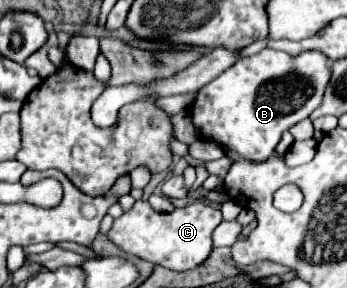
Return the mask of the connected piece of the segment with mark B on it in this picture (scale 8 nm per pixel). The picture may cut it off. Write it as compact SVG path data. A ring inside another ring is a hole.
M267 47L267 49L259 51L257 55L239 59L231 69L227 69L215 81L211 81L203 89L199 89L199 93L191 105L193 123L201 137L211 139L211 141L219 143L221 147L233 149L247 159L265 161L275 151L277 143L281 141L281 135L287 129L291 129L293 125L297 125L299 121L307 119L321 105L329 79L331 79L329 59L321 51L313 49L313 51L305 51L305 53L299 53L297 57L293 57L285 51Z

